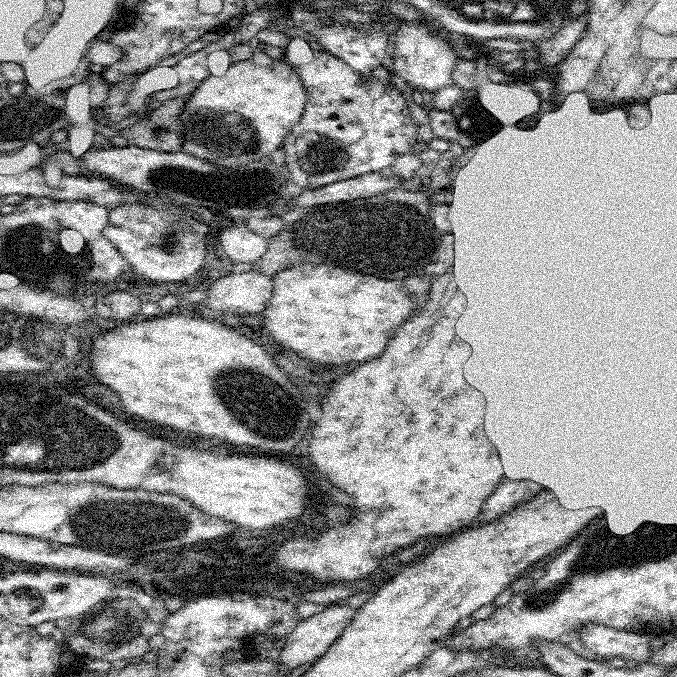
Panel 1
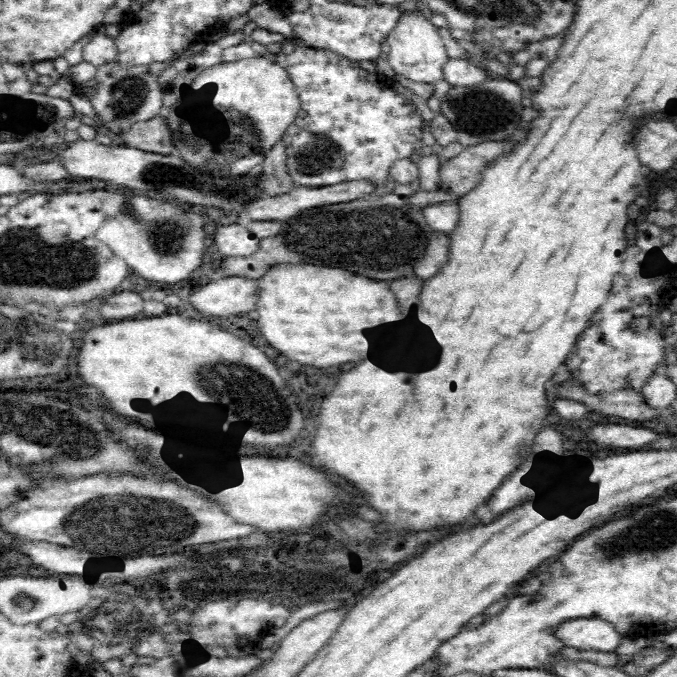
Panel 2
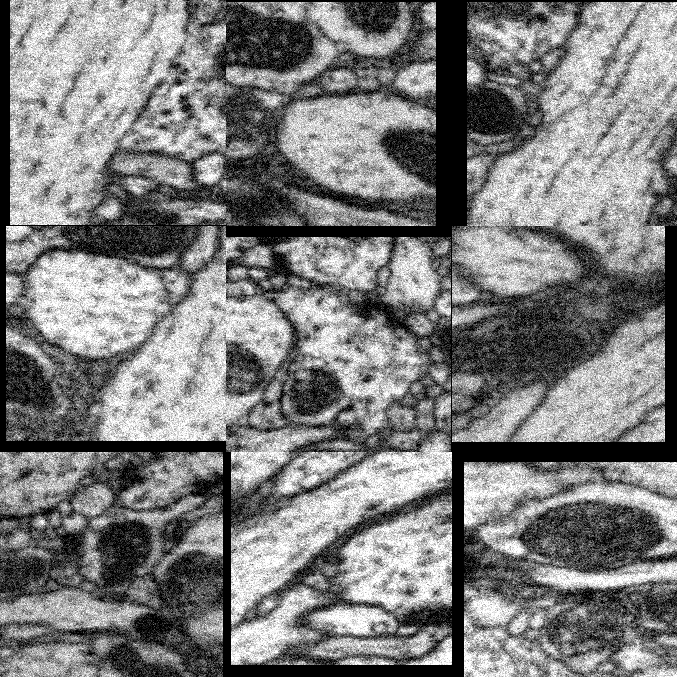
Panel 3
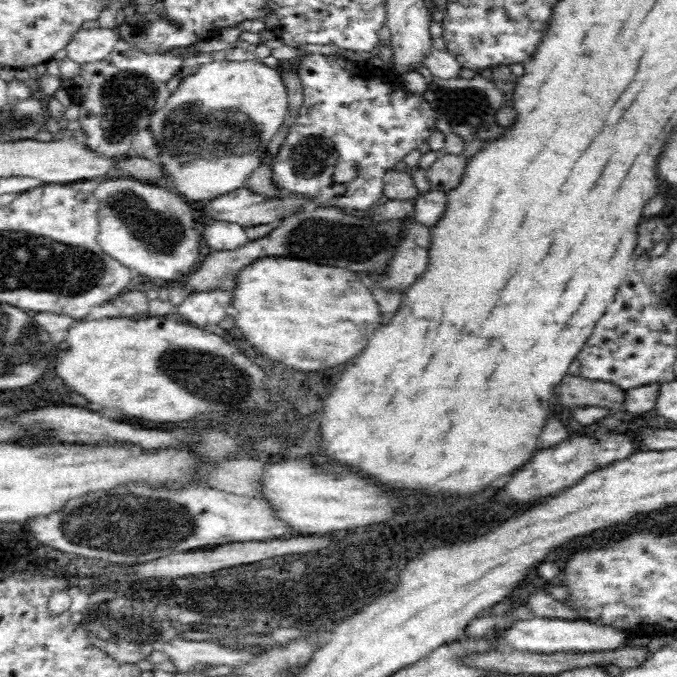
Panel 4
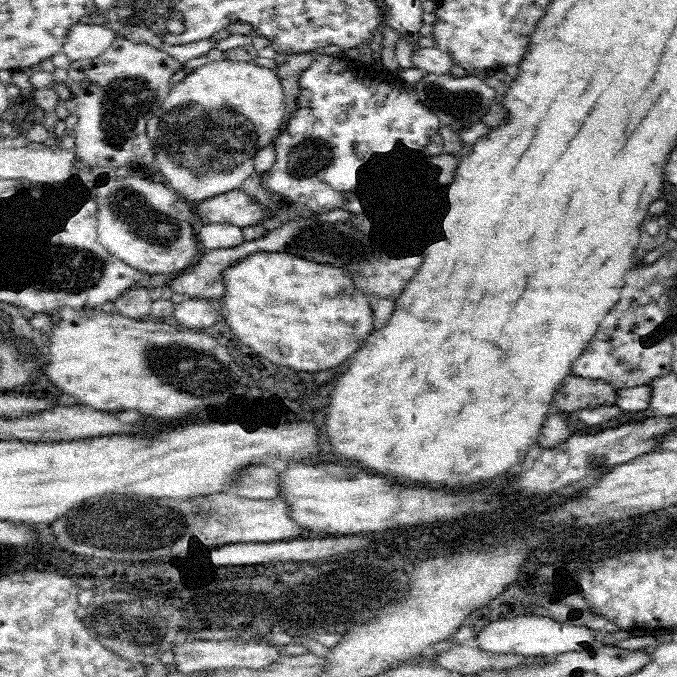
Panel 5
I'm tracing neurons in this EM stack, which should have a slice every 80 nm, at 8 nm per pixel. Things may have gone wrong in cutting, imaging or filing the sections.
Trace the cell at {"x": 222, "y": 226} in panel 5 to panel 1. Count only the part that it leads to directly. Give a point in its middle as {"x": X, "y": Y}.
{"x": 244, "y": 247}

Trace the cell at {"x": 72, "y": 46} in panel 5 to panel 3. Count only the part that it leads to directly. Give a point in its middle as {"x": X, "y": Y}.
{"x": 91, "y": 501}

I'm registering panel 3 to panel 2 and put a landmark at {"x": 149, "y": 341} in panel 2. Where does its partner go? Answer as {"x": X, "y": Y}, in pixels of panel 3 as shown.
{"x": 359, "y": 117}

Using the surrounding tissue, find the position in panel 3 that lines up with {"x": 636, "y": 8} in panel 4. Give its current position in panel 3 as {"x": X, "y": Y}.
{"x": 651, "y": 10}

